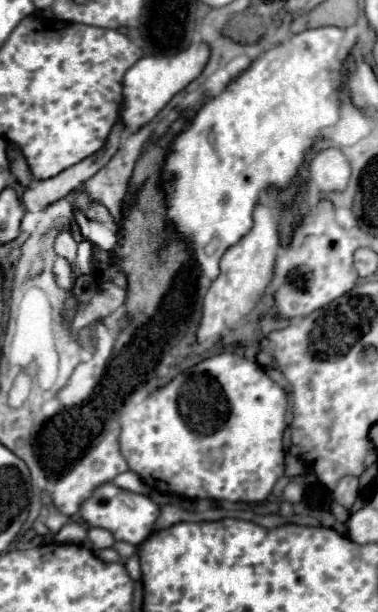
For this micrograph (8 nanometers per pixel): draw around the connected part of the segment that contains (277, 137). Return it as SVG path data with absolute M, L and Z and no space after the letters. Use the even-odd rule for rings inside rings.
M339 27L307 29L303 33L293 35L291 43L283 43L283 45L269 49L265 55L255 59L253 65L235 83L231 83L227 91L223 91L219 97L213 97L207 103L203 103L197 109L197 113L193 115L193 119L185 125L185 129L171 143L171 153L163 165L163 189L167 193L167 221L169 221L169 225L173 225L175 233L191 245L191 249L197 257L197 263L201 265L203 273L209 273L209 279L215 279L219 275L219 259L223 257L223 253L231 245L235 245L245 233L249 233L249 229L253 227L251 215L253 215L253 207L259 199L259 191L263 191L267 187L277 187L277 189L287 187L303 163L303 153L313 145L315 137L321 137L321 127L333 125L337 121L337 107L339 105L337 105L337 101L331 101L331 95L337 91L337 81L341 81L341 63L335 59L335 55L337 55L337 47L339 47L343 33L345 31Z

